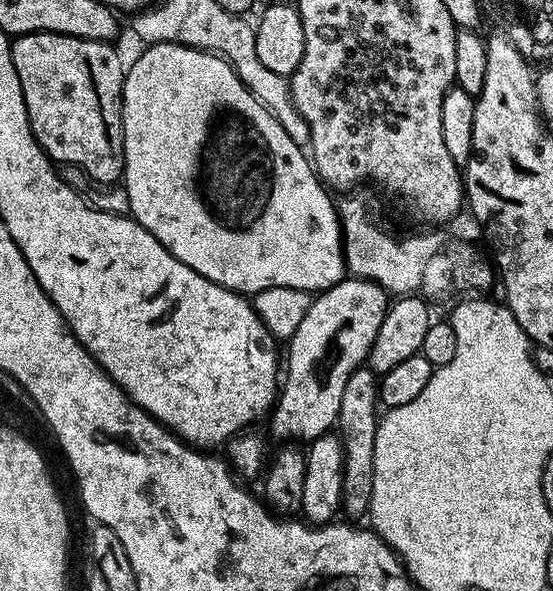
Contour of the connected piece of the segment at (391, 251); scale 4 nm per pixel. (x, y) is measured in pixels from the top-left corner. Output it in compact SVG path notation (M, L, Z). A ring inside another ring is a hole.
M358 197L341 200L338 212L344 234L345 268L353 276L377 282L392 295L408 295L423 286L426 267L442 249L436 231L396 239L376 221L365 201Z

